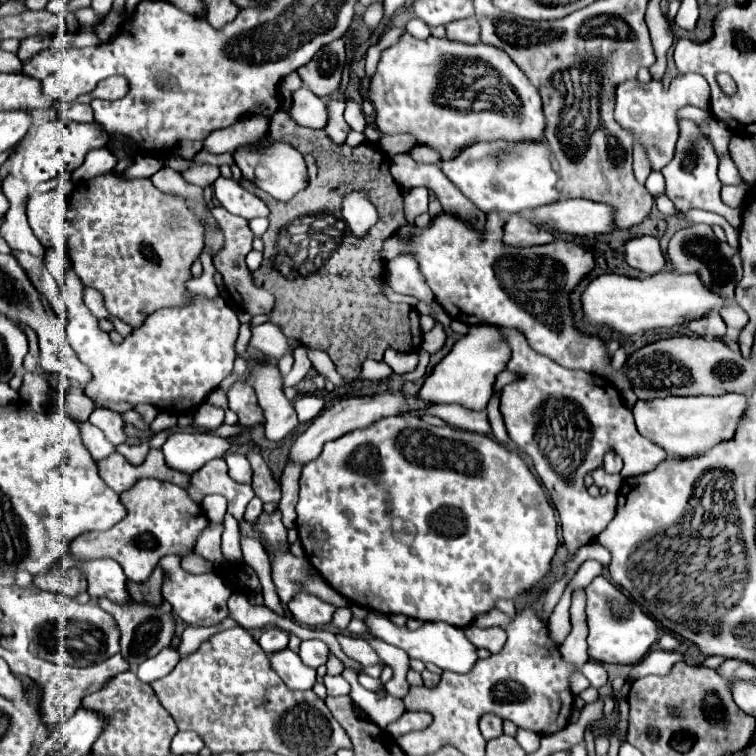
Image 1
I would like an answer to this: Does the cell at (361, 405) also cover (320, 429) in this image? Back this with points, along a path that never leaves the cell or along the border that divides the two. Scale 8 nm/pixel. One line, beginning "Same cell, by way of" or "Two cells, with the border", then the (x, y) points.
Same cell, by way of (340, 417)

